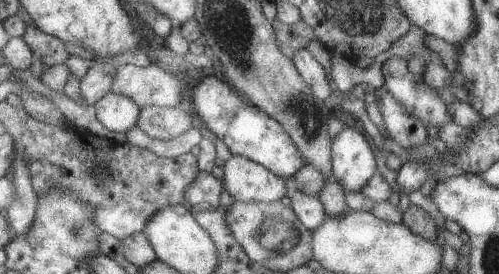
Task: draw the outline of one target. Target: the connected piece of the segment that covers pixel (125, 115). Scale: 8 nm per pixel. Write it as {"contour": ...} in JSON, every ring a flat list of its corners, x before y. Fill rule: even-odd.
{"contour":[[111,92,97,102,96,111,111,132,128,133,138,124,142,108,133,99]]}

